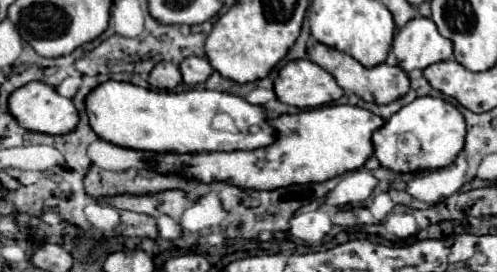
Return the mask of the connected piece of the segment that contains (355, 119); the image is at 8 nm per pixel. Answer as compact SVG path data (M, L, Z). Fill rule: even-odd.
M324 105L296 115L282 115L270 123L276 127L280 137L268 147L232 153L164 153L158 155L158 161L152 163L152 167L156 167L160 173L180 171L182 175L204 183L226 181L248 189L278 189L294 183L318 183L362 169L368 157L374 153L374 131L378 131L386 121L364 107Z

